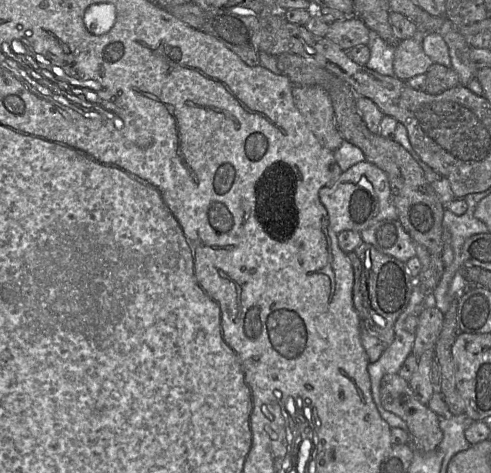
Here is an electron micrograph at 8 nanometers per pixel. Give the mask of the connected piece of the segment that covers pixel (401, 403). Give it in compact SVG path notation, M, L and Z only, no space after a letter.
M398 373L386 374L381 380L380 393L381 403L385 410L399 416L407 424L413 453L414 451L430 452L438 448L443 439L443 433L439 427L439 416L428 405L418 401L408 381Z

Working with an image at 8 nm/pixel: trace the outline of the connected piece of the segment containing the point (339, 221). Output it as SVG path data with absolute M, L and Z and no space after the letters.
M366 160L342 172L331 186L322 187L319 199L327 211L329 225L336 234L344 230L360 233L376 222L398 219L387 175Z

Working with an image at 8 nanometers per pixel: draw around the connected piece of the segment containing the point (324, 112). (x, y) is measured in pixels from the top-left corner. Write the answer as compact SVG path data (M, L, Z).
M294 86L292 96L296 108L308 128L327 149L335 151L344 141L335 125L329 94L320 86Z

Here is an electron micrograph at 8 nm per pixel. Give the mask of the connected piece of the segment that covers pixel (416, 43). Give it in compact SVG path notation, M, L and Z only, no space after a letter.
M419 38L401 40L395 46L393 69L400 80L425 74L432 63L423 51Z

